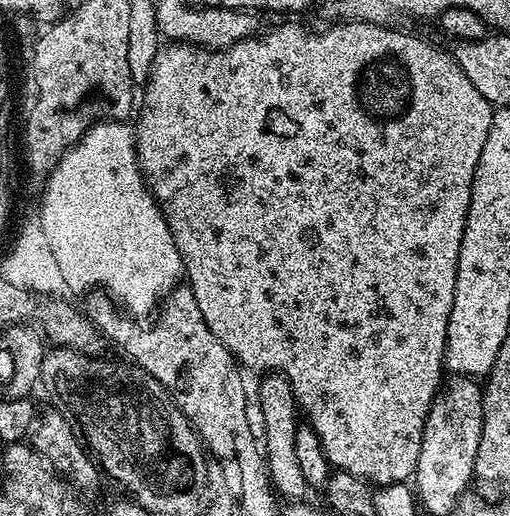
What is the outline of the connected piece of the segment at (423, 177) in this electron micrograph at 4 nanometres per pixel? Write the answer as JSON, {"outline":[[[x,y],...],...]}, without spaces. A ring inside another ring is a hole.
{"outline":[[[343,21],[330,24],[329,29],[304,29],[301,25],[277,25],[274,29],[258,32],[252,37],[247,37],[228,45],[226,49],[202,49],[188,43],[165,43],[160,46],[151,63],[149,78],[144,86],[142,107],[136,110],[137,125],[135,124],[135,144],[137,147],[137,162],[141,168],[141,176],[145,178],[145,185],[151,192],[157,204],[161,207],[161,214],[169,225],[175,247],[181,256],[184,276],[187,278],[189,289],[195,295],[195,303],[199,303],[199,311],[203,311],[203,319],[227,347],[227,351],[237,360],[238,366],[260,371],[272,371],[283,374],[293,384],[293,394],[297,400],[298,410],[303,414],[304,420],[319,435],[321,446],[325,449],[325,458],[329,460],[334,470],[350,473],[356,477],[382,487],[397,482],[408,482],[414,476],[421,440],[425,430],[425,420],[429,418],[429,411],[433,408],[434,401],[439,396],[443,385],[441,373],[445,364],[445,340],[447,339],[447,323],[451,315],[451,303],[455,299],[455,275],[459,263],[459,247],[465,230],[467,211],[471,203],[471,183],[475,179],[475,167],[479,163],[479,155],[483,151],[483,143],[487,143],[487,131],[491,131],[491,119],[494,106],[490,105],[479,91],[463,75],[456,61],[448,52],[440,53],[433,45],[412,37],[409,33],[400,33],[397,27],[372,25],[366,21]]]}

